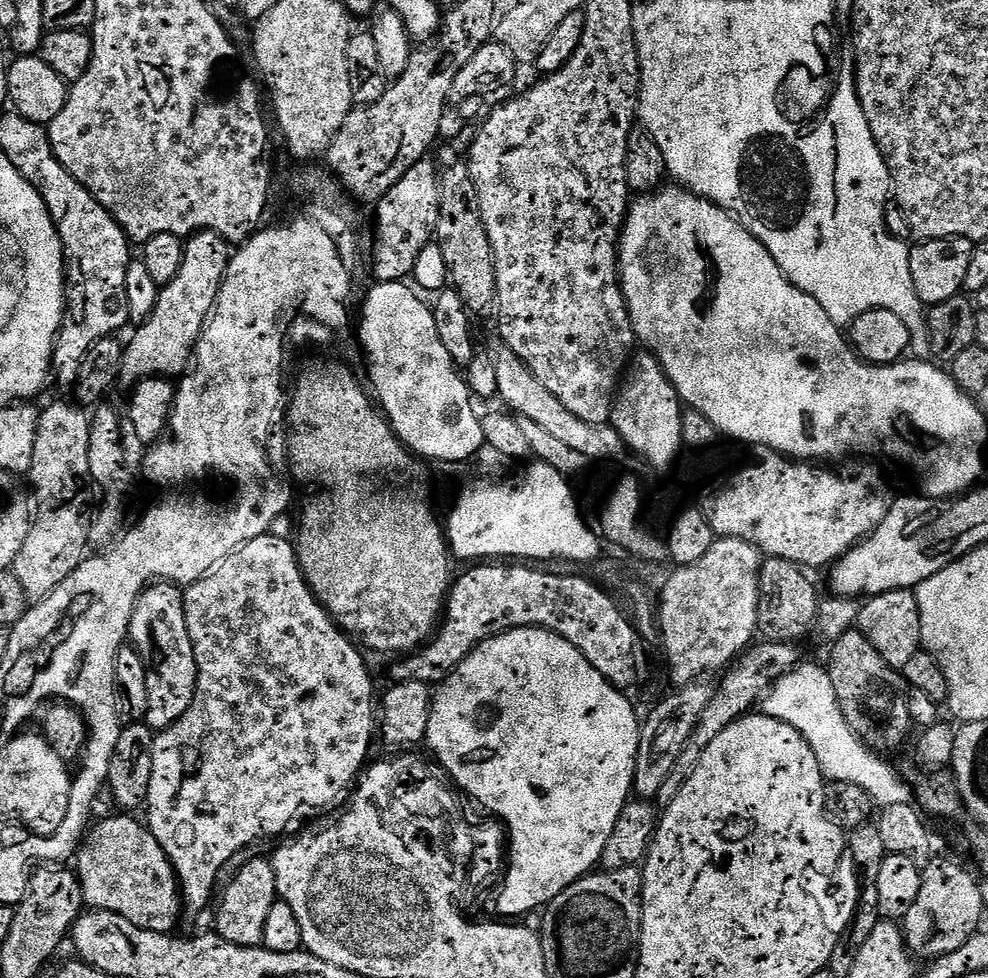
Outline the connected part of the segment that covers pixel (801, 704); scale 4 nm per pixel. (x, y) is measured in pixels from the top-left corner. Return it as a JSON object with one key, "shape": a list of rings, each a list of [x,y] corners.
{"shape":[[[804,662],[795,670],[785,672],[768,689],[763,704],[763,715],[786,722],[803,736],[828,780],[850,782],[858,786],[880,810],[906,804],[913,799],[914,792],[910,784],[908,788],[907,782],[896,776],[890,765],[883,764],[879,755],[873,754],[861,740],[856,739],[840,713],[840,706],[832,692],[832,683],[821,665],[819,668],[816,664]]]}

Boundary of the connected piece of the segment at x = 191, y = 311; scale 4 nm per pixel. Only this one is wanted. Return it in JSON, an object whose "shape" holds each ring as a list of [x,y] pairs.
{"shape":[[[211,230],[194,232],[184,240],[182,266],[178,266],[178,274],[174,274],[172,281],[161,287],[160,297],[154,310],[147,320],[137,327],[140,329],[133,334],[132,341],[127,341],[120,371],[119,383],[121,385],[135,386],[140,381],[149,378],[176,378],[189,367],[194,356],[196,342],[216,307],[216,299],[224,284],[224,275],[228,273],[228,263],[232,261],[232,253],[233,249],[228,241],[223,240],[218,233]]]}

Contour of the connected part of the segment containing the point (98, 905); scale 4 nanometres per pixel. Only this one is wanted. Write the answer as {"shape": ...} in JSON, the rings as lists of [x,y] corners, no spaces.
{"shape":[[[120,814],[124,816],[108,816],[101,824],[93,823],[90,831],[85,835],[75,857],[74,857],[74,871],[80,878],[80,885],[82,886],[82,894],[84,895],[85,905],[89,909],[98,912],[113,912],[122,918],[126,918],[130,922],[134,922],[136,926],[142,926],[151,932],[166,932],[169,934],[177,931],[176,923],[180,920],[180,912],[182,913],[182,895],[180,893],[180,881],[176,878],[176,871],[172,863],[168,861],[168,855],[162,850],[162,846],[158,842],[158,838],[154,838],[154,834],[149,830],[147,823],[135,820],[132,814]]]}

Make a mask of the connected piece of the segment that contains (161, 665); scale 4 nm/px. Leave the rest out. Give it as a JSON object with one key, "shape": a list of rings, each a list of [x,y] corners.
{"shape":[[[153,582],[144,589],[144,592],[138,598],[138,602],[134,606],[134,614],[132,615],[132,624],[128,627],[128,635],[131,643],[136,645],[141,652],[141,655],[146,657],[148,665],[148,714],[146,723],[149,729],[163,730],[172,727],[174,722],[178,722],[186,714],[186,710],[190,710],[190,706],[194,702],[194,694],[196,693],[196,680],[200,677],[200,671],[196,665],[196,648],[192,644],[190,638],[190,630],[188,629],[188,622],[186,620],[186,610],[184,609],[184,592],[181,585],[171,582]]]}

